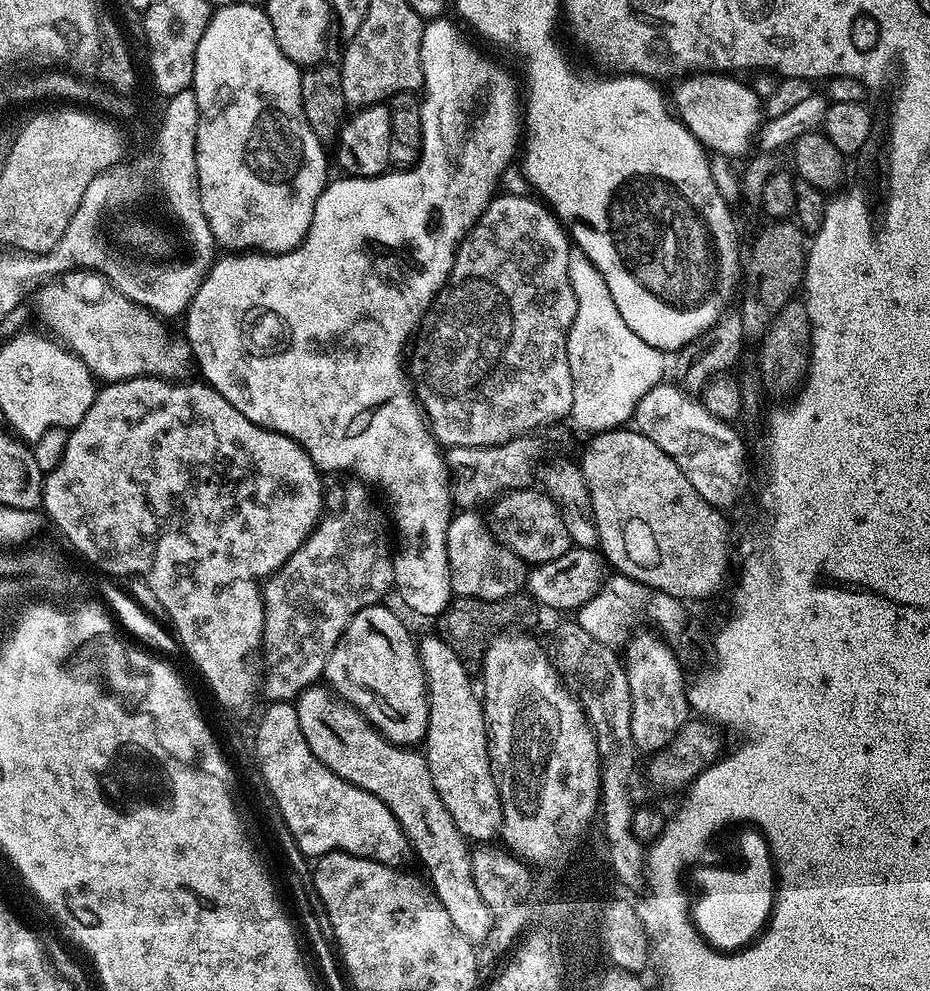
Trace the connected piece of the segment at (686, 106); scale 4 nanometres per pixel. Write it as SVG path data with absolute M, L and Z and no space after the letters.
M688 74L676 84L670 100L674 105L675 115L694 134L694 138L712 152L721 152L731 158L737 158L753 147L754 137L762 125L762 100L756 97L740 80L735 80L732 74Z

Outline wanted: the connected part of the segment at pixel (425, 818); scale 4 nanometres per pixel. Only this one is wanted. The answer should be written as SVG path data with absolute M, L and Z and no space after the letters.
M305 688L304 691L308 693L308 696L300 693L304 697L304 704L295 704L295 706L298 726L304 724L301 728L302 734L308 732L306 742L312 740L310 750L316 748L315 752L320 752L320 756L324 756L324 762L328 760L326 766L332 764L330 770L336 768L334 774L342 778L348 776L346 782L352 783L356 780L354 786L360 787L364 784L362 790L368 791L372 788L370 794L374 794L374 798L380 799L384 796L381 801L388 800L385 806L392 804L389 809L396 821L404 820L400 829L404 831L408 828L404 833L405 841L409 844L416 840L411 851L415 852L420 848L414 854L415 859L424 863L424 868L428 871L427 879L430 881L430 887L442 902L446 914L450 914L450 922L454 922L454 926L458 926L460 933L468 940L487 941L493 919L482 894L476 896L478 886L472 888L475 882L474 874L468 876L468 863L472 861L472 852L464 856L464 849L470 844L468 840L460 844L464 835L461 833L456 836L460 830L457 825L452 828L455 822L450 810L446 806L440 808L444 802L442 798L436 800L439 796L438 790L432 792L435 788L434 778L430 778L427 755L418 750L415 756L408 756L412 750L408 746L402 752L396 752L400 745L395 744L392 748L388 748L392 741L380 744L380 740L376 740L376 736L372 736L372 732L364 728L368 719L357 708L348 712L352 705L347 700L341 699L340 696L332 700L335 691L331 696L324 696L324 690L311 692L309 688Z

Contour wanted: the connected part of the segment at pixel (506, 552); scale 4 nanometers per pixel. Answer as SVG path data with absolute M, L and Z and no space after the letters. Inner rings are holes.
M476 510L457 511L448 524L446 574L453 595L457 597L485 599L494 593L495 599L501 600L517 595L526 584L525 562L493 537L486 525L485 517ZM491 587L496 592L492 592Z

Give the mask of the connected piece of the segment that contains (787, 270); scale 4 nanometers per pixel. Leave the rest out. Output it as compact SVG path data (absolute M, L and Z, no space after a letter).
M777 219L767 224L755 240L750 258L748 260L747 257L744 264L744 294L738 309L744 335L750 340L761 339L780 310L795 297L803 283L804 266L807 264L808 242L804 229L789 219Z

